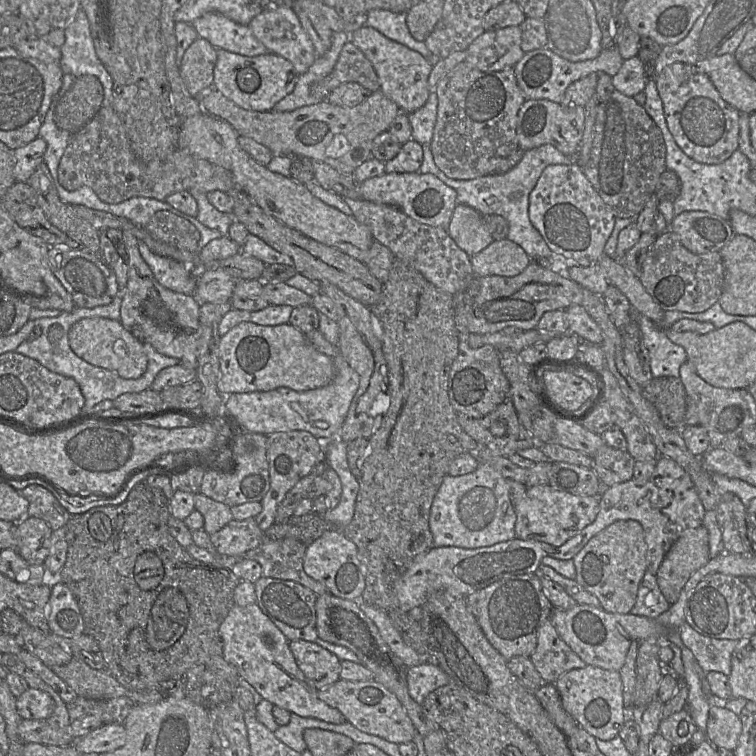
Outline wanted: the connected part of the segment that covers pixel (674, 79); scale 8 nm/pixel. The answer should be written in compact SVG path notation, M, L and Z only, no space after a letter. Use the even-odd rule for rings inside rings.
M670 64L656 75L655 82L668 129L688 157L704 164L720 164L738 150L740 112L720 96L709 77L696 65Z

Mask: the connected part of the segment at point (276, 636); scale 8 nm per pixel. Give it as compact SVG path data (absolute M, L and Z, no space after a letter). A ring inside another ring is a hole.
M257 603L234 605L219 627L224 659L233 665L240 679L246 680L265 700L302 717L332 724L346 721L343 714L318 697L318 691L299 669L289 641Z

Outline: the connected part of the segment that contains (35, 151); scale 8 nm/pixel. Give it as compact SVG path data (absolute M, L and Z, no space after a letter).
M37 137L26 145L13 150L14 177L18 182L27 182L36 168L44 162L47 144L44 139Z

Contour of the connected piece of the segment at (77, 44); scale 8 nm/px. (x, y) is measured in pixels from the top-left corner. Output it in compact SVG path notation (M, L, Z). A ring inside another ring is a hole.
M80 8L75 20L64 29L65 42L60 47L60 66L63 74L75 78L83 75L95 76L103 86L102 107L112 107L112 78L97 57L90 32L88 18Z

